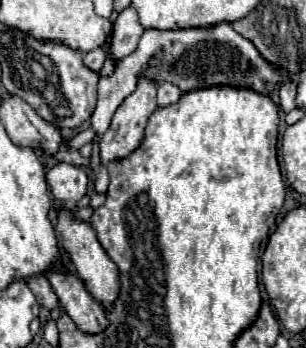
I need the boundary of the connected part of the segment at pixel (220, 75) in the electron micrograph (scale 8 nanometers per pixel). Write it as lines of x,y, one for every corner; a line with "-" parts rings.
220,22
208,28
182,28
182,30
146,30
138,50
124,60
114,64
110,76
100,76
98,80
98,104
90,116
90,128
102,136
112,122
118,106
136,90
138,78
148,78
154,84
172,82
182,90
182,94
212,86
232,86
248,88
264,96
272,96
280,84
288,82
288,72
274,66
260,56
256,46
234,32
228,22

